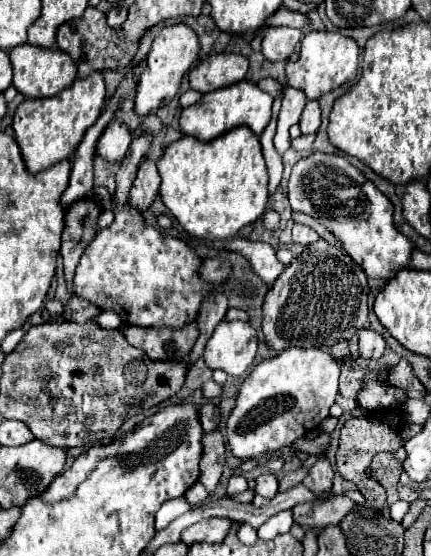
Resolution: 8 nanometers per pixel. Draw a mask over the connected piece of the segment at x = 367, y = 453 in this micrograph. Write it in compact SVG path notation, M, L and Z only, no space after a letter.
M398 403L394 407L386 407L386 409L378 409L378 411L364 409L362 417L350 417L340 429L336 469L340 471L340 475L344 479L352 481L360 489L360 493L366 497L368 507L372 507L372 509L382 509L386 505L386 493L382 491L380 483L376 483L374 479L368 479L366 467L370 465L370 461L376 453L380 453L380 451L398 451L400 447L404 447L404 439L400 435L404 425L406 425L404 403Z

